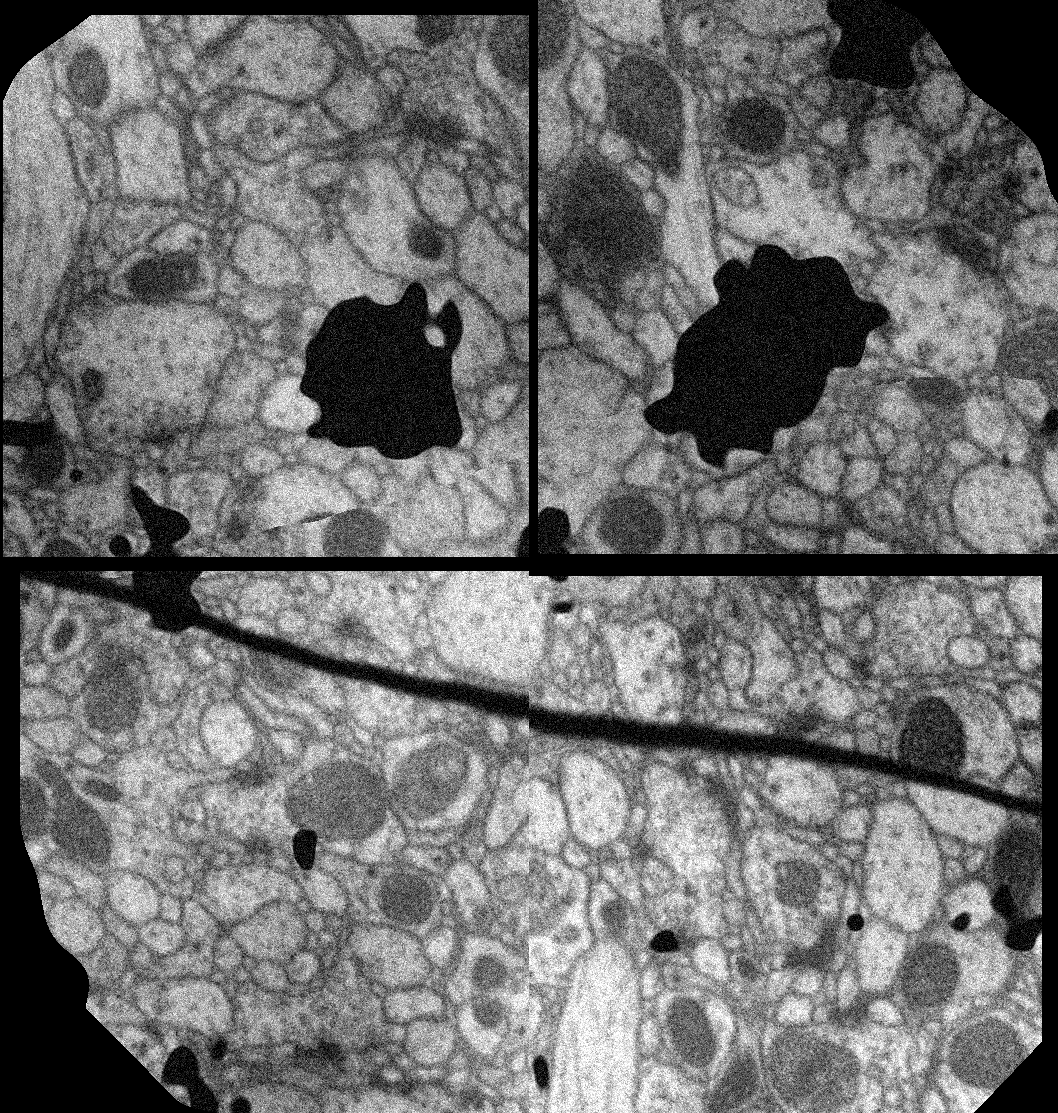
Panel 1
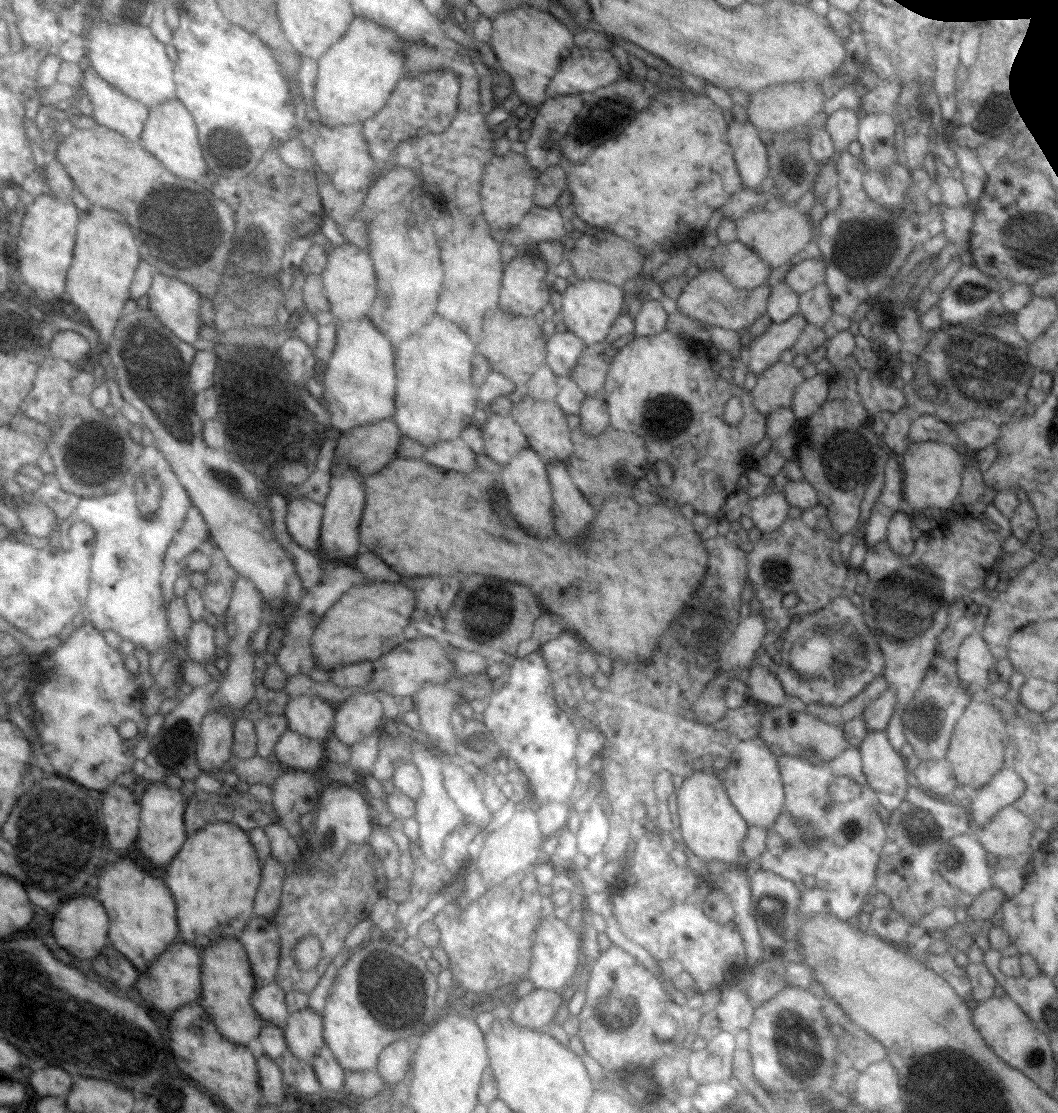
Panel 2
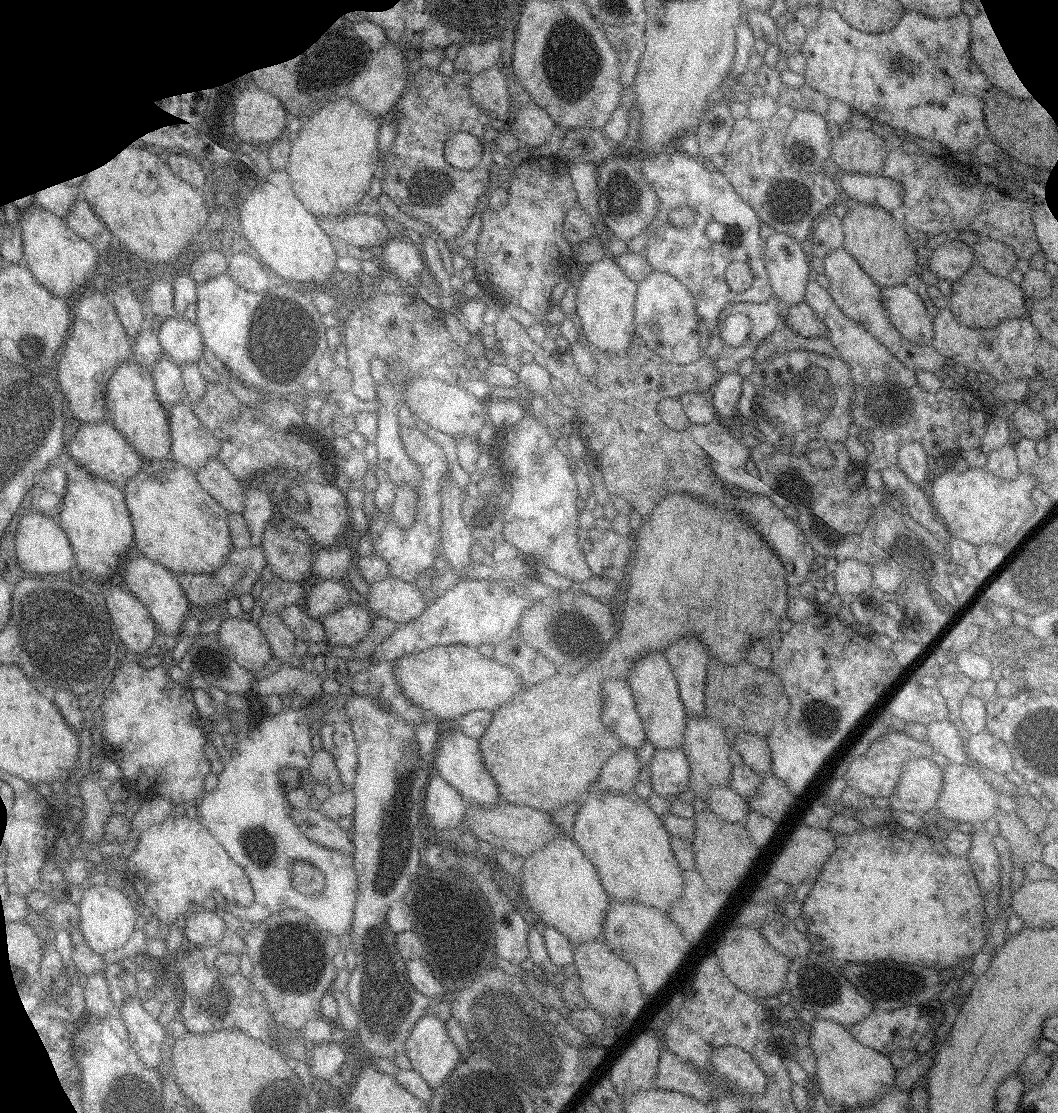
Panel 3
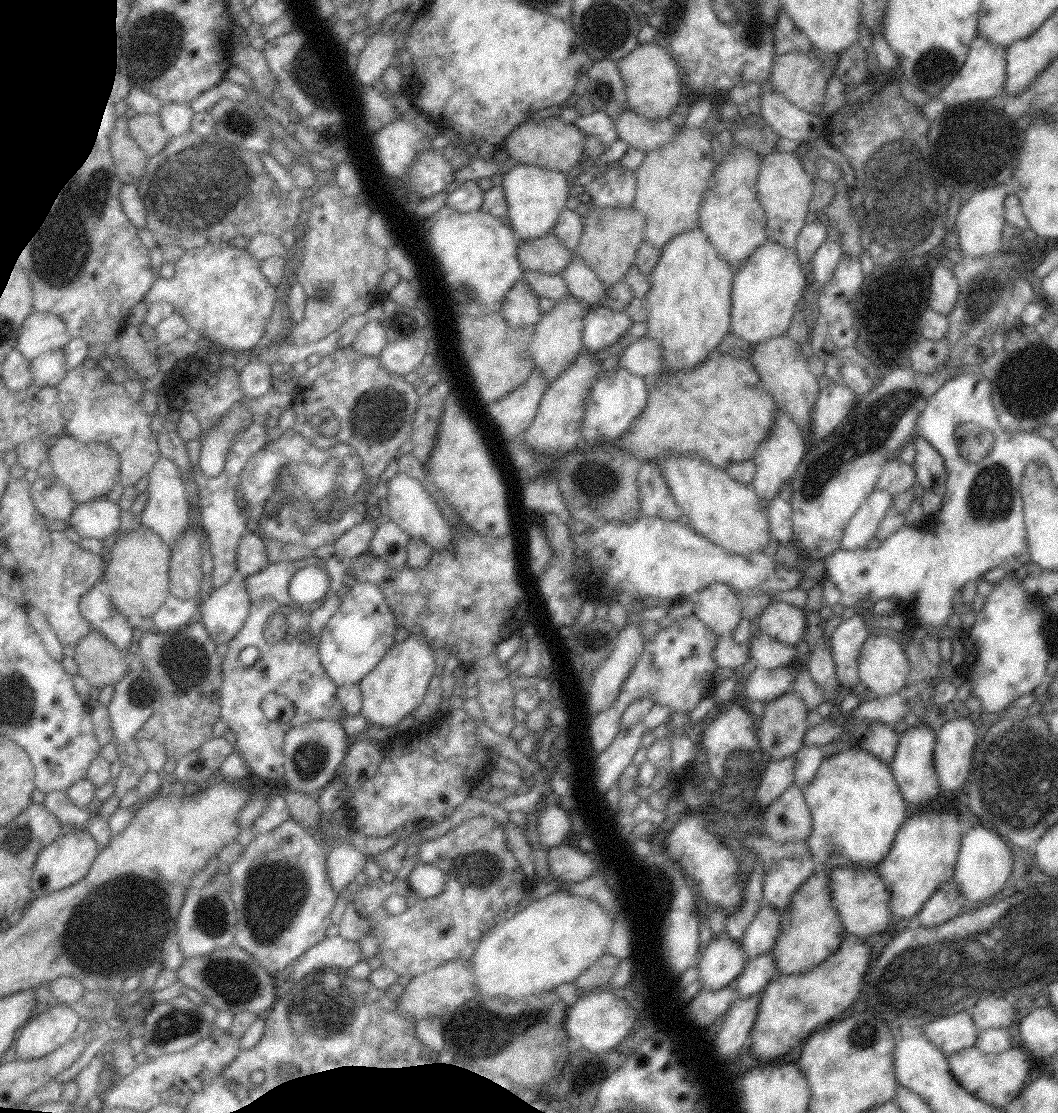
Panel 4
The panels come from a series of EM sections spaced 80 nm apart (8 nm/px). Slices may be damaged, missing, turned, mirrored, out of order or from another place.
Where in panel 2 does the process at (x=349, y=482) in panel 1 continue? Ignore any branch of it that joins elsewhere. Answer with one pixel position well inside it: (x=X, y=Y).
(x=594, y=415)

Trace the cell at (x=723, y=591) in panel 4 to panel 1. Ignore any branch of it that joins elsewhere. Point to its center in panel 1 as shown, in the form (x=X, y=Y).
(x=791, y=503)

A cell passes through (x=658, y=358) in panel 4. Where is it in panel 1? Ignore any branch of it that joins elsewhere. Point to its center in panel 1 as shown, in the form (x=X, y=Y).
(x=498, y=400)

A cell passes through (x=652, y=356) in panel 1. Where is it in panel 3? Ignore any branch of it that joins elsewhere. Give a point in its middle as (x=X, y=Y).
(x=446, y=807)

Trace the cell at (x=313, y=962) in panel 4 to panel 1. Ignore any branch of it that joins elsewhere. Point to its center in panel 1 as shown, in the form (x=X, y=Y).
(x=793, y=1010)

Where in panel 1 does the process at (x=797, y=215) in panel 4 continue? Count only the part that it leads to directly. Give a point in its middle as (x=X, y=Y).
(x=442, y=194)

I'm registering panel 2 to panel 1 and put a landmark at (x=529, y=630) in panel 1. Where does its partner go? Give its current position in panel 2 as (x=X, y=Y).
(x=589, y=618)

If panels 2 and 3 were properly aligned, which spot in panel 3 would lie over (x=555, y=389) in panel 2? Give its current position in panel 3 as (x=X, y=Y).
(x=738, y=798)

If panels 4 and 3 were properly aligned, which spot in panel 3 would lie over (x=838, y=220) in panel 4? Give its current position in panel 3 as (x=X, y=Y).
(x=547, y=980)

